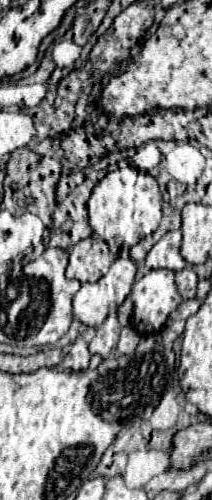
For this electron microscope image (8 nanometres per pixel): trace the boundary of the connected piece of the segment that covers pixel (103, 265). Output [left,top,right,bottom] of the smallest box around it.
[67,237,113,283]

